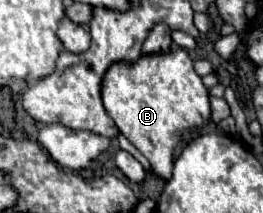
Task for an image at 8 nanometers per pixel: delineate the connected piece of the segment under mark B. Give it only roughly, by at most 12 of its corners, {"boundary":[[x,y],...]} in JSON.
{"boundary":[[184,48],[114,62],[102,102],[172,176],[180,134],[210,120]]}

